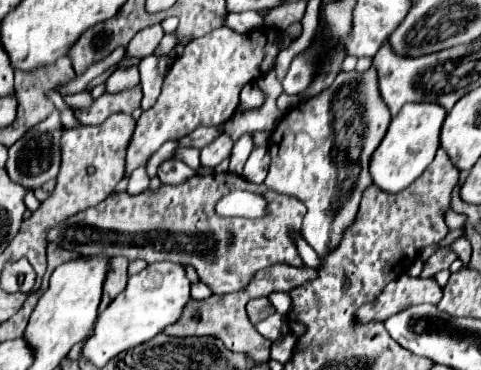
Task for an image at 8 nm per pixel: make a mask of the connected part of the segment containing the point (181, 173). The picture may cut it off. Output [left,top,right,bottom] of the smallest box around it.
[160,159,196,185]

